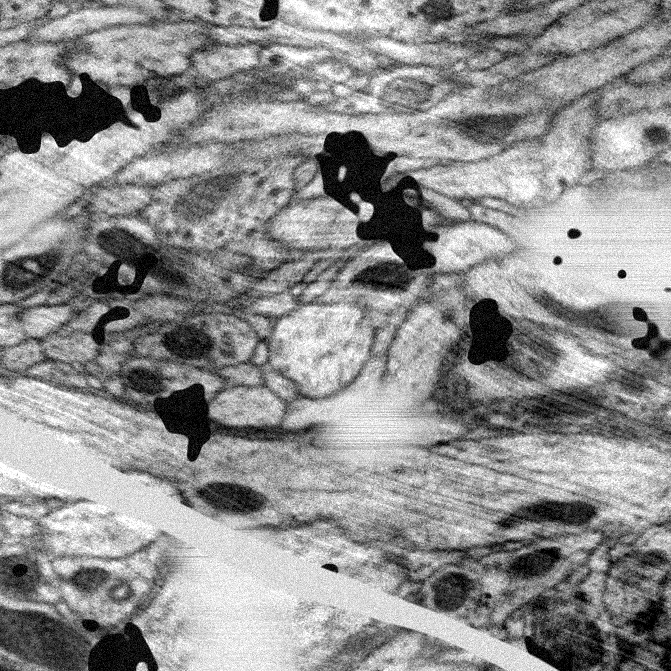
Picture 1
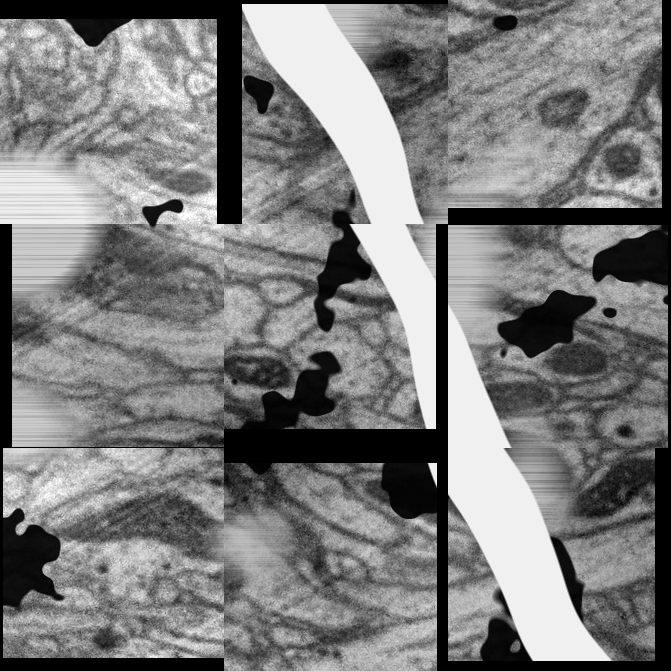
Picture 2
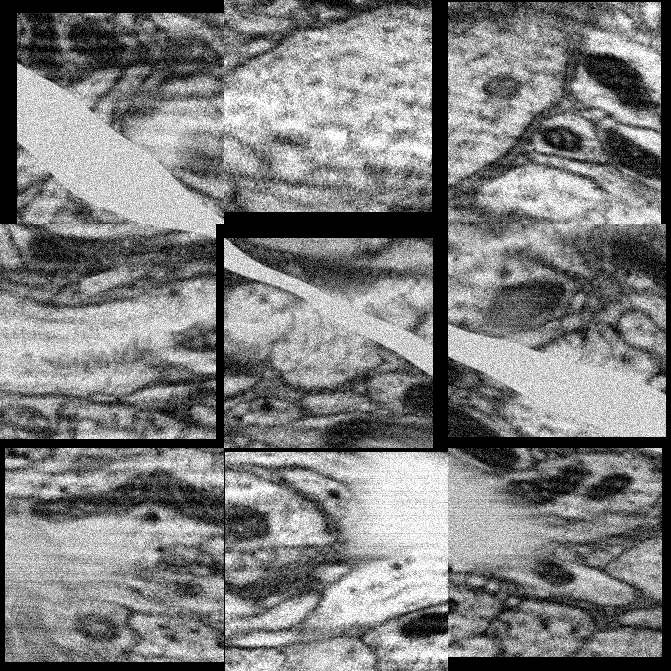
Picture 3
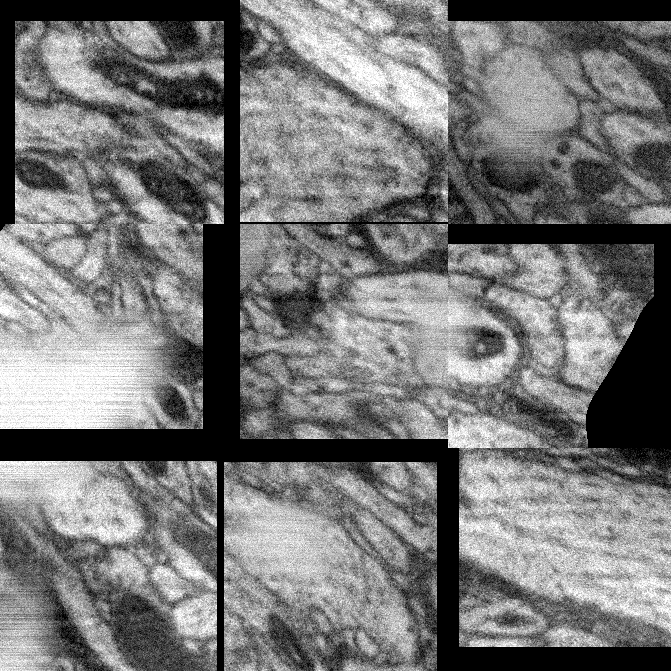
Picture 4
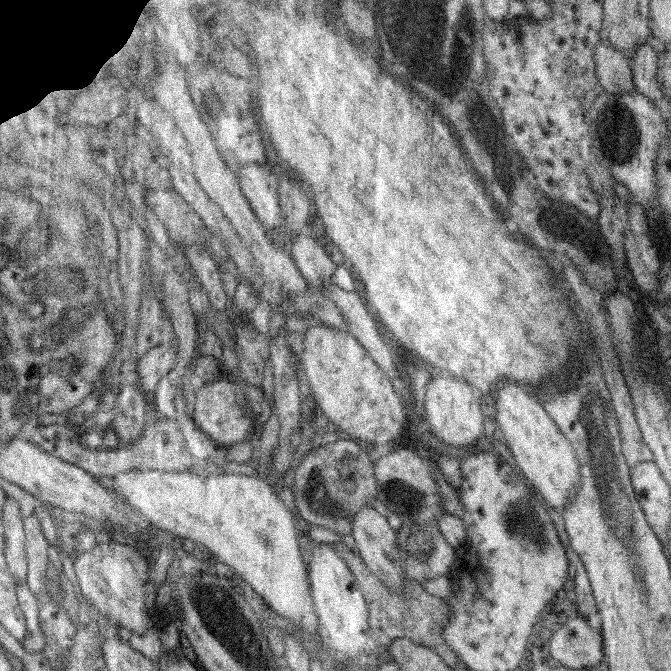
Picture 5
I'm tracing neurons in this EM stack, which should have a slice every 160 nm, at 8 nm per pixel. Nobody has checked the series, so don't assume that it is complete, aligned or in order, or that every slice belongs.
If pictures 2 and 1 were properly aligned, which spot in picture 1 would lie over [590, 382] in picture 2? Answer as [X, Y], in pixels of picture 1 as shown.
[140, 355]

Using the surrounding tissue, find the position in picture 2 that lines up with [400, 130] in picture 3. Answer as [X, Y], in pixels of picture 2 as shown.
[448, 183]

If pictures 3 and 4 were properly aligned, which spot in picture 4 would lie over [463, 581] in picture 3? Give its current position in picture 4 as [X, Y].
[105, 183]

